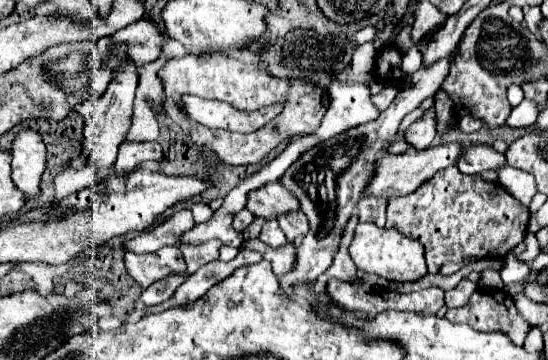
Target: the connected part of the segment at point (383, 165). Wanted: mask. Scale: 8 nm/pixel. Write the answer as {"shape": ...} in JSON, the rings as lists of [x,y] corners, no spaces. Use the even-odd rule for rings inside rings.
{"shape":[[[451,142],[451,144],[437,144],[433,148],[427,148],[427,152],[415,152],[415,150],[407,150],[405,154],[387,154],[377,162],[375,168],[375,176],[371,180],[371,184],[367,186],[367,194],[373,196],[383,196],[383,198],[391,198],[391,196],[405,196],[415,192],[423,182],[431,180],[431,176],[435,172],[439,172],[441,168],[449,168],[455,166],[459,162],[459,156],[463,154],[465,144],[459,142]]]}

